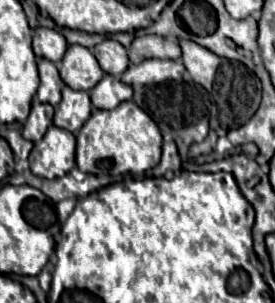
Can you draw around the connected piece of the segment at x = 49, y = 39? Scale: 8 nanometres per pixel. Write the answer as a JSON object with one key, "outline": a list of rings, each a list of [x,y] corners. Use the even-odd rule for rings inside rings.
{"outline":[[[36,28],[34,36],[32,36],[32,48],[34,48],[34,54],[40,58],[60,62],[68,44],[66,44],[66,38],[62,34],[58,34],[56,30]]]}

